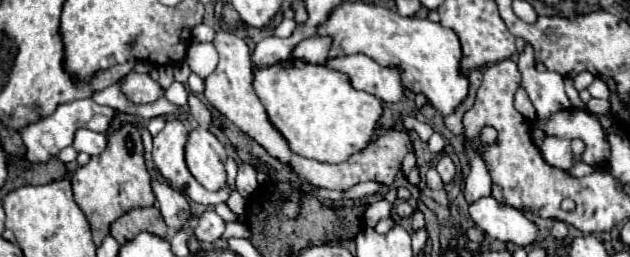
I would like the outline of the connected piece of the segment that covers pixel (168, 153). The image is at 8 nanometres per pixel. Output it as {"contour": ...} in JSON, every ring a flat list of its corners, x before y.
{"contour":[[176,118,168,120,164,130,154,136,154,148,152,148,152,160,158,168,158,172,162,174,162,178,174,188,174,190,180,190,182,194,186,194,188,198,192,198,196,204,204,204,204,206,216,206,220,202,226,202,228,200,228,194,230,194,230,188,222,188,218,192,208,192,200,182,196,182,196,178,190,174,186,162,184,162,184,146,186,146,186,140,188,140,188,130,184,128,184,124]]}

